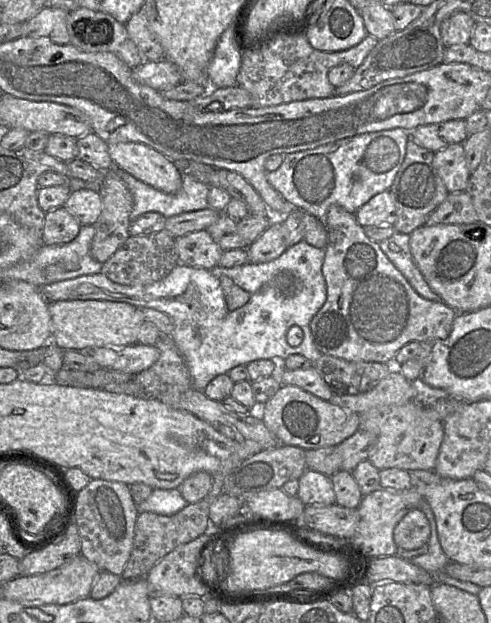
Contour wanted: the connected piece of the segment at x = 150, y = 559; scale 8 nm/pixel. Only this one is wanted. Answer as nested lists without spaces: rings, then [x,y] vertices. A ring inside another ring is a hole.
[[[241,439],[239,448],[225,461],[218,472],[212,475],[213,485],[208,495],[194,504],[187,504],[181,511],[171,516],[159,515],[152,512],[141,512],[138,515],[133,549],[128,562],[121,574],[122,580],[137,580],[146,574],[168,553],[180,545],[191,542],[210,529],[209,509],[212,502],[223,493],[225,478],[247,458],[261,452],[262,445],[253,440]]]

